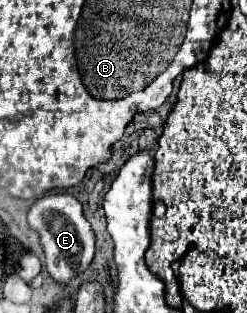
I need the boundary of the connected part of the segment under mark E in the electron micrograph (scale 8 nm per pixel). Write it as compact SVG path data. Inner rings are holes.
M54 193L38 199L28 211L28 223L40 235L46 269L54 281L66 283L74 275L86 271L94 257L94 233L82 213L82 203L74 195Z

